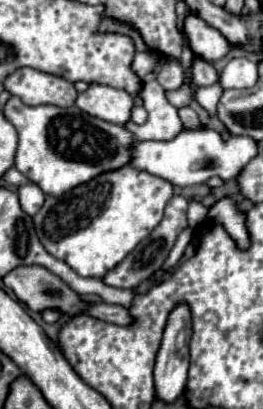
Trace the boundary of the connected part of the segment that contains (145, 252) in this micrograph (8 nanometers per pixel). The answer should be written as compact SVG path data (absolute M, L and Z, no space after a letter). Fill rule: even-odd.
M173 195L165 207L165 215L163 215L163 221L151 231L149 239L143 239L115 269L111 269L103 281L107 285L113 285L113 287L123 287L123 289L133 289L137 287L141 281L145 281L149 275L155 273L155 269L159 269L163 265L163 261L167 259L177 235L187 227L187 205L189 201L181 195Z

